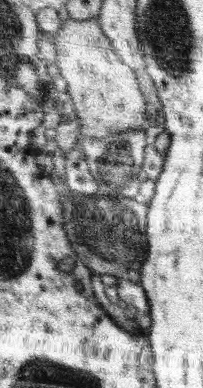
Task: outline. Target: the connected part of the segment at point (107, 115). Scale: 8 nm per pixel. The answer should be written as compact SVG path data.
M64 18L64 21L57 33L53 35L57 57L54 63L57 76L64 78L67 85L67 93L70 94L72 111L76 111L81 127L80 135L86 137L106 137L126 133L130 130L143 129L147 123L146 99L140 93L138 80L134 77L134 71L124 65L120 55L112 49L110 39L105 37L101 23L96 18L76 21L71 18Z

